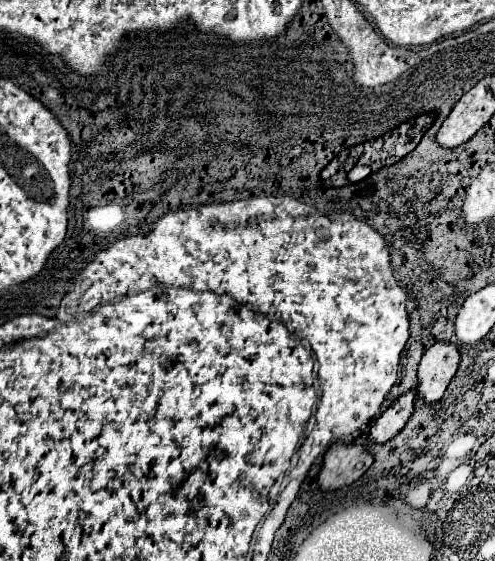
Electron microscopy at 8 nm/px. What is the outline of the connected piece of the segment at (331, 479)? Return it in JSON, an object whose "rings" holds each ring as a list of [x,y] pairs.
{"rings":[[[333,444],[323,456],[317,484],[321,490],[337,490],[349,486],[359,480],[371,464],[371,454],[367,454],[361,446]]]}

